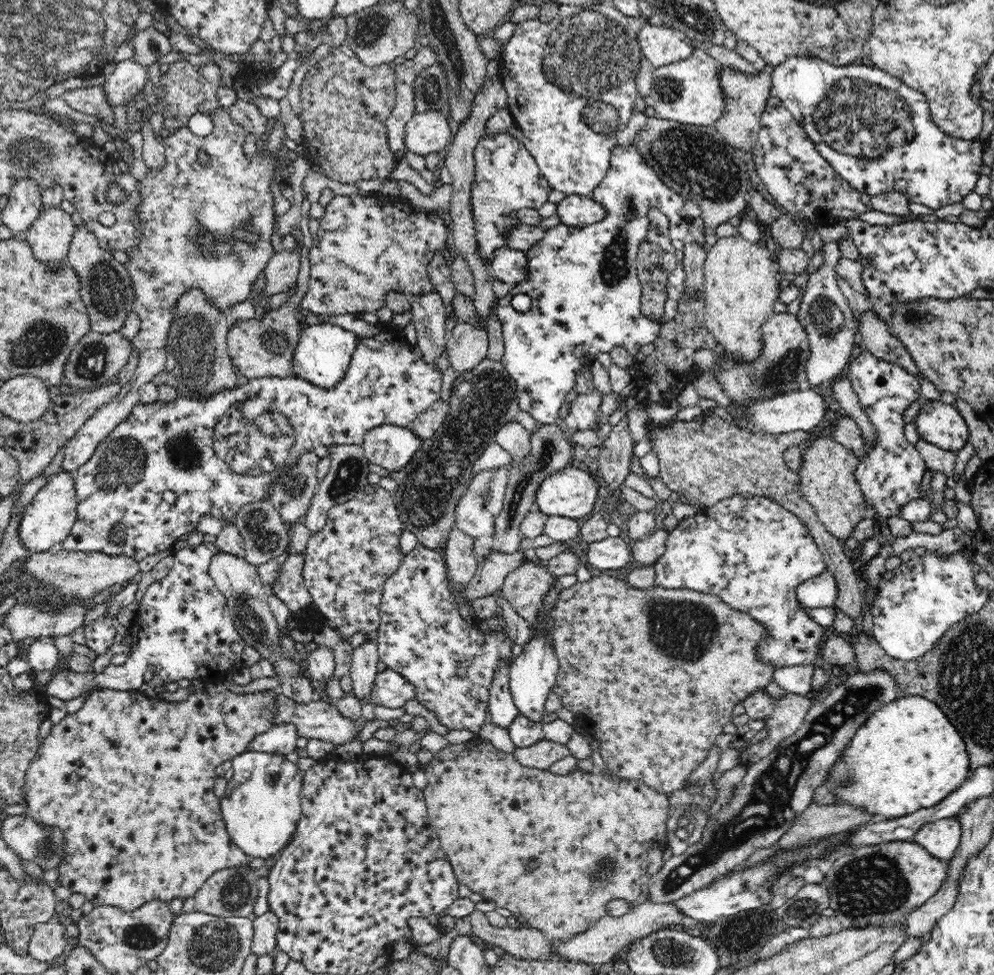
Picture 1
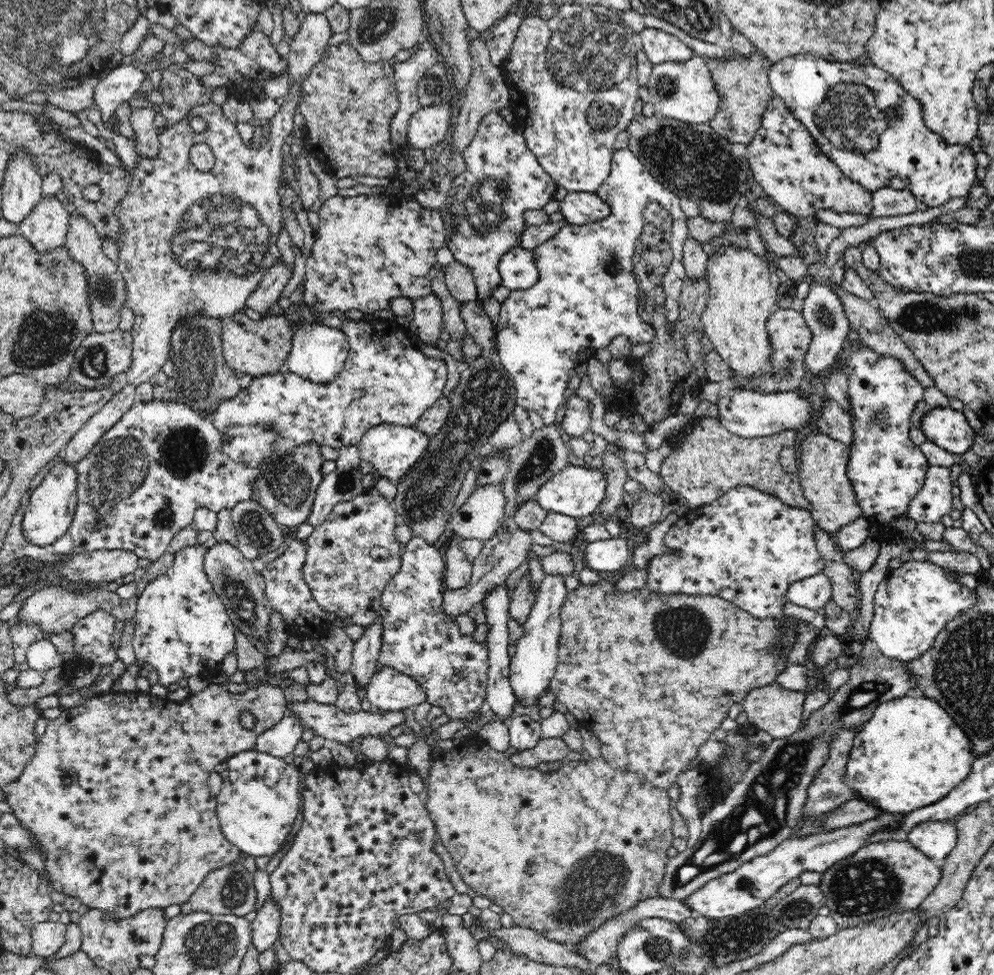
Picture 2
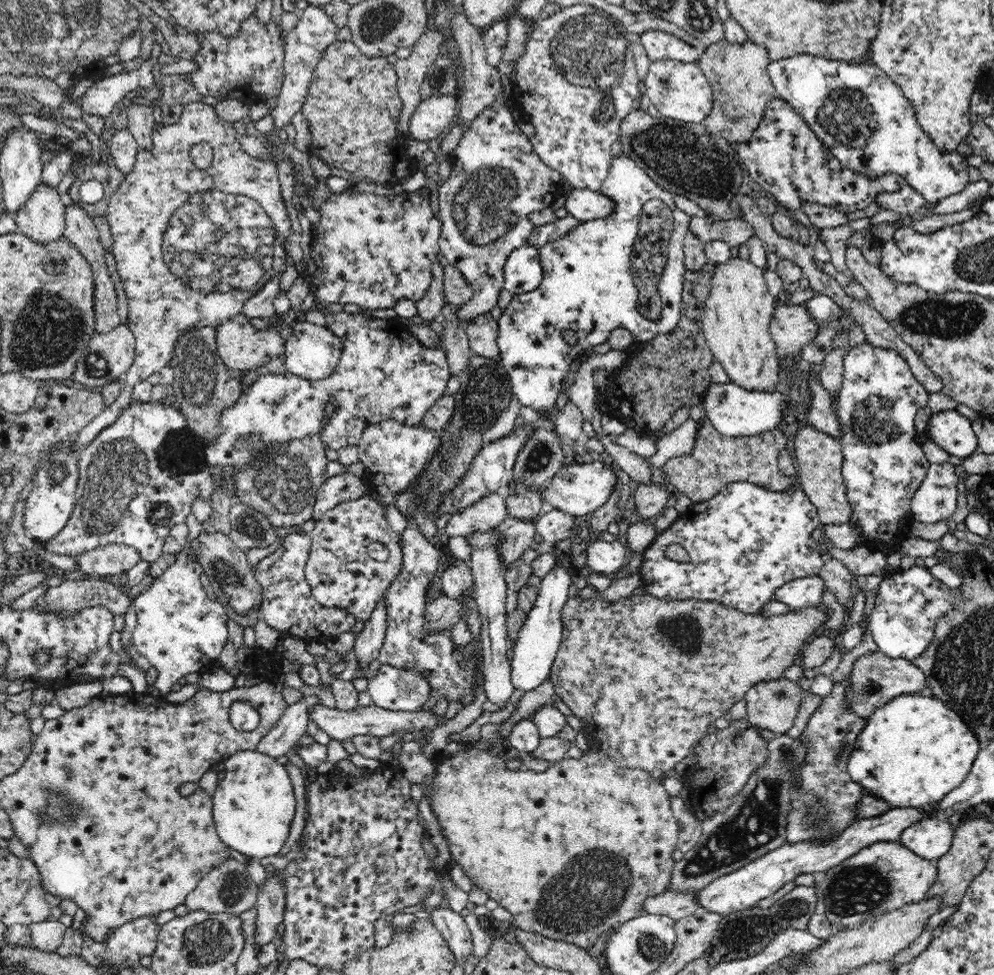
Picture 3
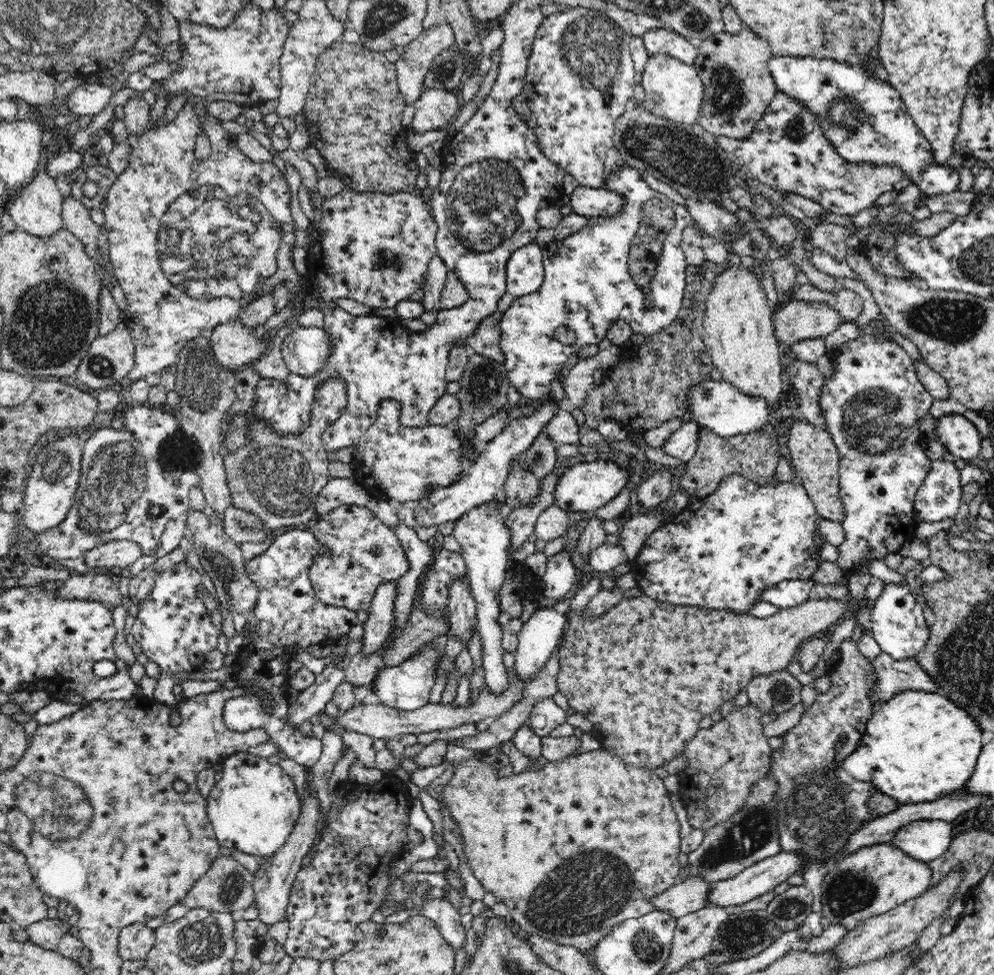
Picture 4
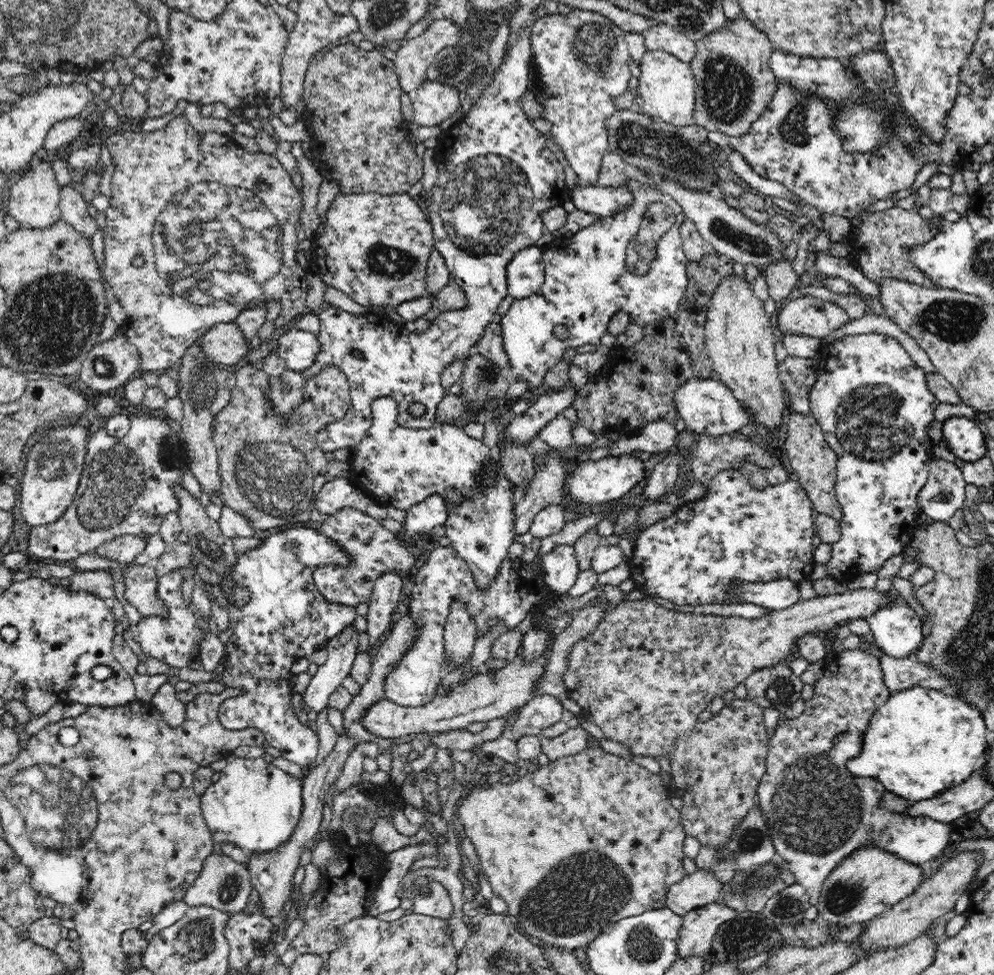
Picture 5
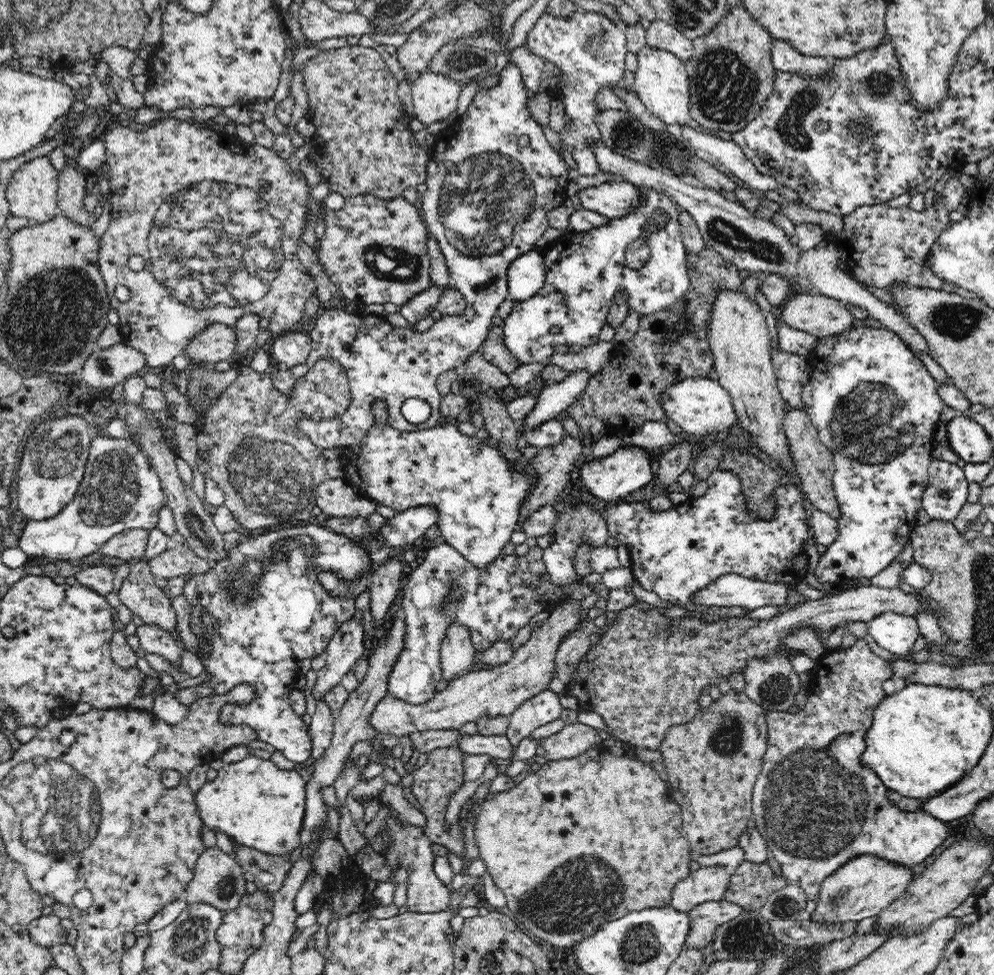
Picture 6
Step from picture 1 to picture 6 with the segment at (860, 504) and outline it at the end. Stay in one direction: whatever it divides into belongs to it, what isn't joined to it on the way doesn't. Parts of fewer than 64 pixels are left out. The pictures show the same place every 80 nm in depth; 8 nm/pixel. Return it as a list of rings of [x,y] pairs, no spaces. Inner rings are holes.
[[[788,408],[784,423],[786,440],[790,445],[790,457],[792,457],[793,468],[802,483],[802,493],[818,510],[829,514],[832,518],[839,519],[841,510],[833,490],[835,464],[832,451],[826,448],[820,440],[818,431],[812,425],[805,409]]]

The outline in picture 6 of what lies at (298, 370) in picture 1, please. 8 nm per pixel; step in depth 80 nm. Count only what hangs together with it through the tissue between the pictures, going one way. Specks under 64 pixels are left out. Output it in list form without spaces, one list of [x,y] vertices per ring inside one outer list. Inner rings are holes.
[[[302,331],[288,332],[280,335],[273,343],[272,361],[282,367],[306,367],[312,352],[311,336]]]

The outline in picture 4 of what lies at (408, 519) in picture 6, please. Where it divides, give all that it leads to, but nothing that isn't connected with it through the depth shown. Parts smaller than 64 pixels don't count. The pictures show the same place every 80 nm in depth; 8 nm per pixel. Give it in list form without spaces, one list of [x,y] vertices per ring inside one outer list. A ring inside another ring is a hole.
[[[554,400],[542,404],[540,408],[528,418],[522,417],[512,420],[502,434],[481,445],[472,462],[464,465],[464,474],[460,480],[447,488],[438,488],[434,494],[430,494],[424,502],[414,506],[415,518],[418,524],[429,527],[444,524],[450,520],[457,520],[470,509],[476,508],[485,503],[491,503],[498,490],[503,490],[506,486],[506,479],[511,471],[511,466],[516,462],[516,458],[530,448],[534,439],[545,429],[549,421],[557,415],[558,406]]]

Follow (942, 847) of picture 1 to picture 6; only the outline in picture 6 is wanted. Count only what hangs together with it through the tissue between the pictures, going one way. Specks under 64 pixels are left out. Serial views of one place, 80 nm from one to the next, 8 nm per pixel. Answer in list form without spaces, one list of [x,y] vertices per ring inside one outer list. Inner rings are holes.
[[[858,638],[855,644],[849,649],[839,648],[834,652],[830,652],[827,663],[820,663],[817,665],[818,672],[811,675],[811,680],[808,685],[809,693],[805,701],[805,706],[797,714],[791,714],[784,711],[771,711],[767,716],[767,751],[763,756],[763,767],[760,776],[756,779],[753,788],[752,799],[752,820],[758,831],[764,837],[764,841],[768,844],[771,857],[778,862],[782,867],[782,872],[788,883],[796,884],[804,890],[807,898],[810,901],[816,901],[818,894],[820,894],[821,884],[824,879],[831,876],[836,870],[839,870],[846,862],[859,855],[872,854],[882,859],[886,859],[898,865],[914,868],[916,865],[921,865],[924,861],[935,853],[949,836],[948,825],[937,818],[931,817],[929,814],[918,810],[916,812],[908,812],[902,810],[888,798],[888,787],[876,773],[866,769],[860,765],[860,756],[865,751],[865,736],[867,730],[872,724],[873,714],[878,705],[884,700],[888,693],[884,691],[882,682],[888,680],[892,676],[892,669],[886,663],[886,660],[881,660],[869,648],[867,642],[863,638]]]

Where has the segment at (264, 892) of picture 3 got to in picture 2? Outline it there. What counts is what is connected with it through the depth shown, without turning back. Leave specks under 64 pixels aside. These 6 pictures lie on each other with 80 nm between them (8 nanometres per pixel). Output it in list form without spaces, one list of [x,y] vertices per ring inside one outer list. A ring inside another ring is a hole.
[[[269,899],[257,912],[256,918],[251,922],[253,944],[252,946],[261,953],[269,948],[279,938],[281,925],[279,908],[272,899]]]

